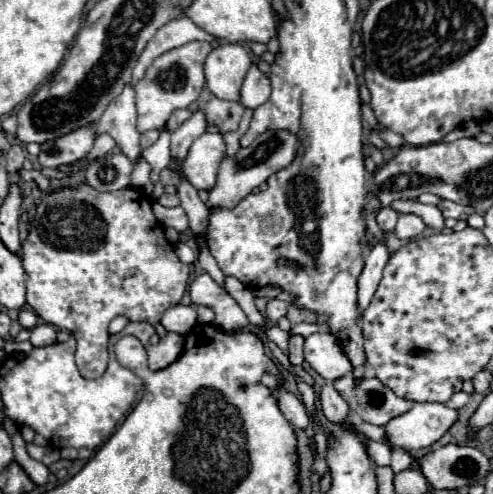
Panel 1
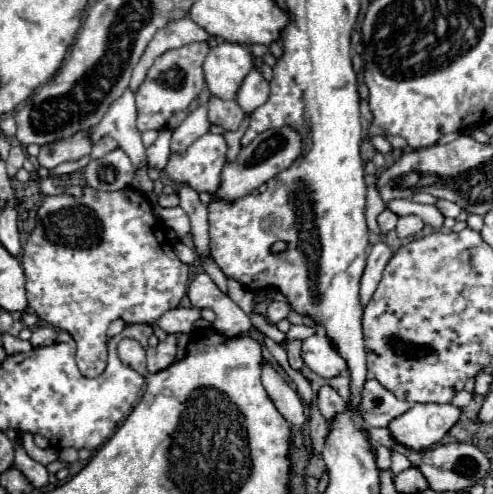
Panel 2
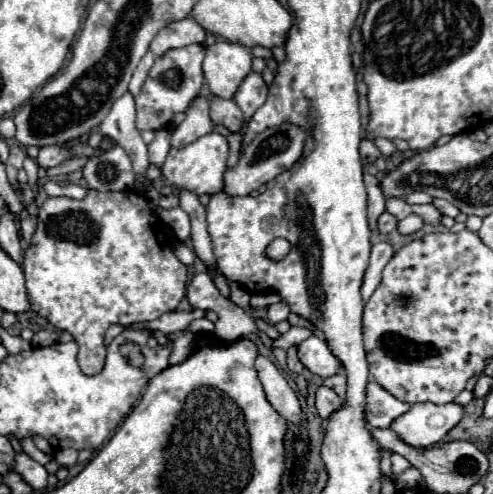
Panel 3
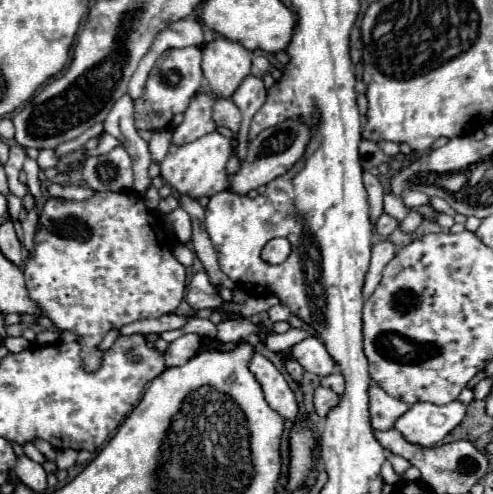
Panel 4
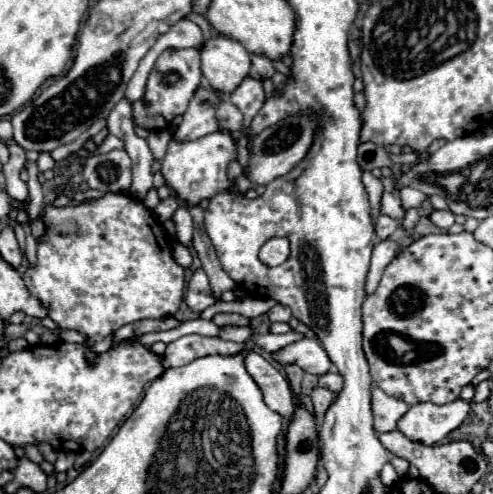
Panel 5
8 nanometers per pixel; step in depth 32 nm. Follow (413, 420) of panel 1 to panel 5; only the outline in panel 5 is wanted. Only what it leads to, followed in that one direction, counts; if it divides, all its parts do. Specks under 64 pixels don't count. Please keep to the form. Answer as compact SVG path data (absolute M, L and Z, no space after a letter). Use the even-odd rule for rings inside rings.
M458 398L454 402L448 402L448 404L432 404L432 402L422 402L422 404L414 404L410 406L410 410L400 418L398 422L398 430L408 436L410 440L416 440L416 442L422 442L426 446L432 446L436 442L440 442L444 436L448 436L452 430L456 430L464 418L468 416L470 412L470 402Z

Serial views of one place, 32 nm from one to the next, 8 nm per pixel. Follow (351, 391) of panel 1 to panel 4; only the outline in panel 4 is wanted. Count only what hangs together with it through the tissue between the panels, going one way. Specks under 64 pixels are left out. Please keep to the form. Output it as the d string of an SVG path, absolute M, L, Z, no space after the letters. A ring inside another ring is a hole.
M332 372L332 374L328 374L328 376L324 376L324 378L320 380L320 386L326 386L326 388L330 388L332 392L342 394L342 392L344 392L344 376L342 376L340 372ZM370 384L370 416L374 430L390 430L394 422L408 410L408 404L388 396L378 384Z

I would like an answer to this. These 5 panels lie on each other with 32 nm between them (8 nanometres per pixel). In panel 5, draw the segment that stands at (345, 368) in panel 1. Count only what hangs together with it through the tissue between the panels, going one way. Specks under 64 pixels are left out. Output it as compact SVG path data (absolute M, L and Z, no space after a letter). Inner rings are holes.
M310 338L296 340L296 342L288 344L288 348L274 352L272 360L276 360L282 366L298 364L304 372L310 372L316 376L322 376L332 368L332 362L330 362L328 354L324 352L322 344L318 340L310 340Z

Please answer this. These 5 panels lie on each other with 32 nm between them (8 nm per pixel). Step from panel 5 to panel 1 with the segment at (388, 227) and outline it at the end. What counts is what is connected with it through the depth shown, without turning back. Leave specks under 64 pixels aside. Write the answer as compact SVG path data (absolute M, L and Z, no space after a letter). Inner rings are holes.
M388 206L382 208L382 210L378 212L378 216L376 216L376 222L378 222L378 226L382 228L382 232L394 230L396 220L398 220L398 214L396 214L392 208L388 208Z

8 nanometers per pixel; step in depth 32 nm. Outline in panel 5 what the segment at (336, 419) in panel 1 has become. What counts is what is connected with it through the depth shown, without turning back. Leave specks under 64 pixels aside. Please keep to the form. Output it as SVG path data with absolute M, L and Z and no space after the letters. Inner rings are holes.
M314 388L312 392L312 404L314 404L314 414L318 420L324 418L324 412L328 406L334 402L334 394L328 388Z

